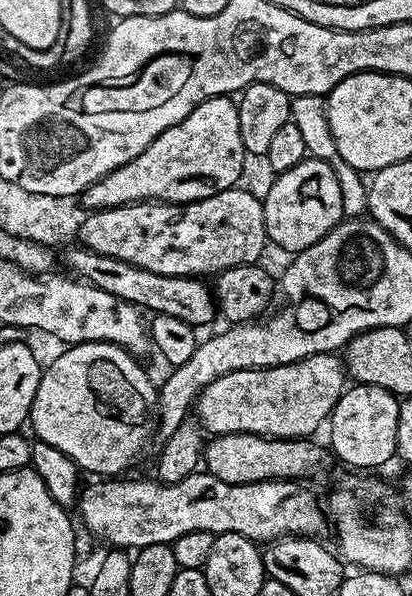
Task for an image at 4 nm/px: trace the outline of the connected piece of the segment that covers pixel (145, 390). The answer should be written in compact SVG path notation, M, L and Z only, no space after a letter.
M97 340L96 342L88 342L87 344L75 344L67 347L66 352L62 352L55 358L51 364L45 365L42 377L40 378L40 386L36 386L36 398L32 402L32 410L30 411L29 427L34 427L33 435L37 437L41 443L48 446L56 446L56 450L60 450L60 454L64 454L78 469L83 473L95 472L98 478L118 478L123 475L122 472L130 464L130 459L137 454L142 448L142 443L150 436L150 428L152 432L152 417L156 412L158 403L158 388L156 384L150 381L150 376L141 368L139 361L131 356L126 349L121 348L119 344L109 344L106 340Z

